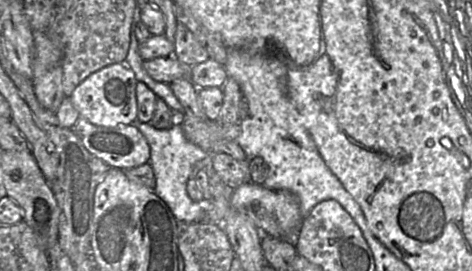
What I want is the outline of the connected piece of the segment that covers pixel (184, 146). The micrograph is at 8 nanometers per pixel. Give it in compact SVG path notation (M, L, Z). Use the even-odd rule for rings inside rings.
M136 119L133 123L140 133L145 137L150 147L148 163L151 165L154 177L154 193L159 196L169 207L172 214L179 222L202 222L206 220L206 213L211 209L212 198L193 201L187 194L187 181L191 178L196 163L203 160L212 152L205 152L197 145L189 142L182 130L182 126L173 125L169 129L156 129L150 123L141 123Z

